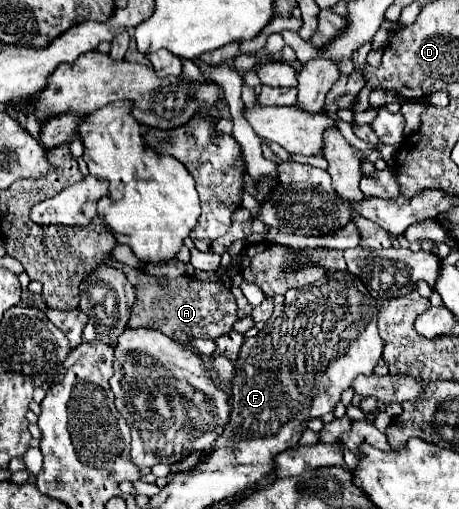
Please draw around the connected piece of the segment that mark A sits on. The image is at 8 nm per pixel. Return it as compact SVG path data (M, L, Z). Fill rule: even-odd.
M118 262L118 268L124 270L130 284L136 288L136 296L138 296L130 316L130 328L142 328L142 326L154 328L176 342L186 342L190 336L214 340L222 334L228 334L234 322L238 320L236 300L224 284L202 282L196 278L180 276L176 280L168 280L168 284L162 286L154 276L144 274L142 270L124 266L120 262Z

